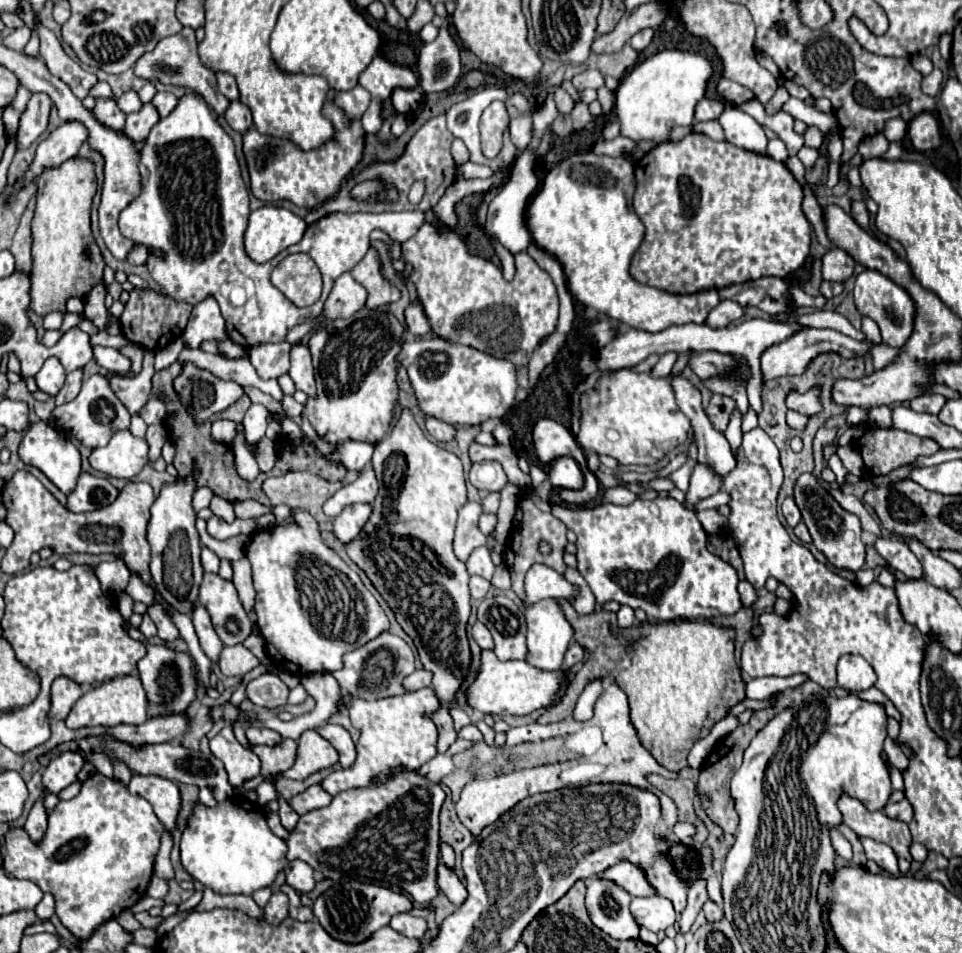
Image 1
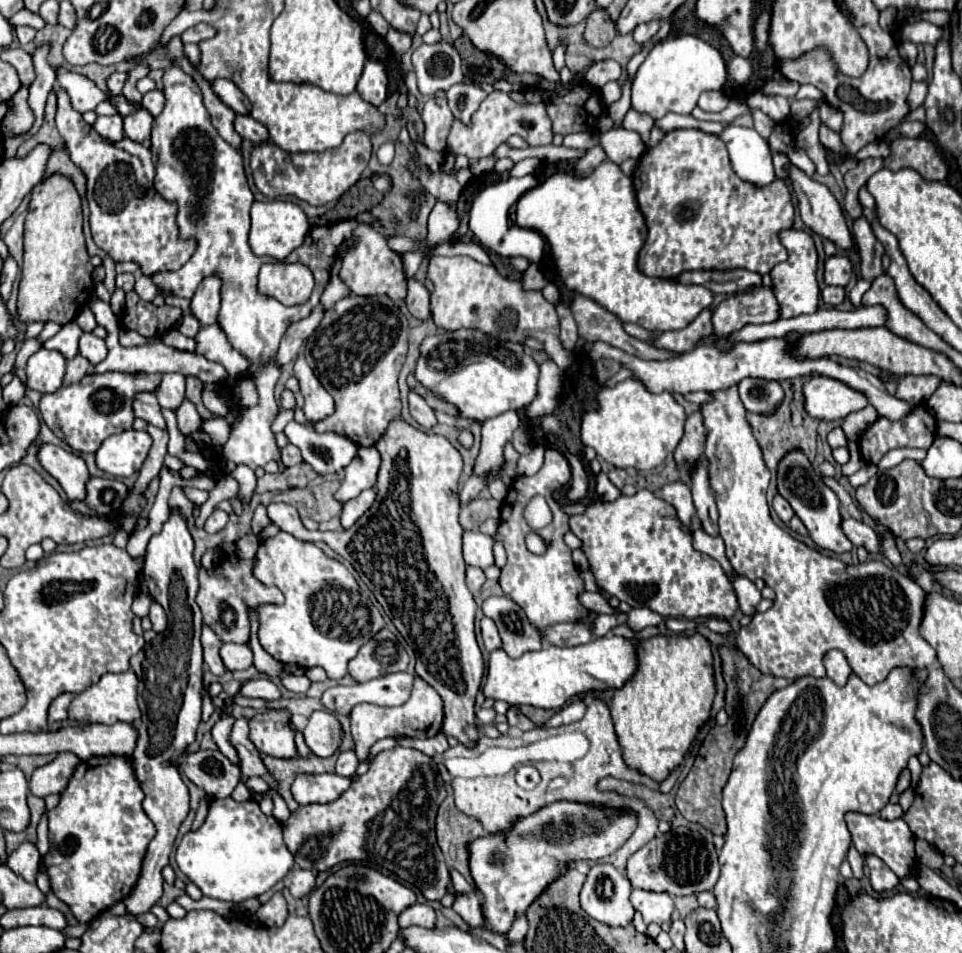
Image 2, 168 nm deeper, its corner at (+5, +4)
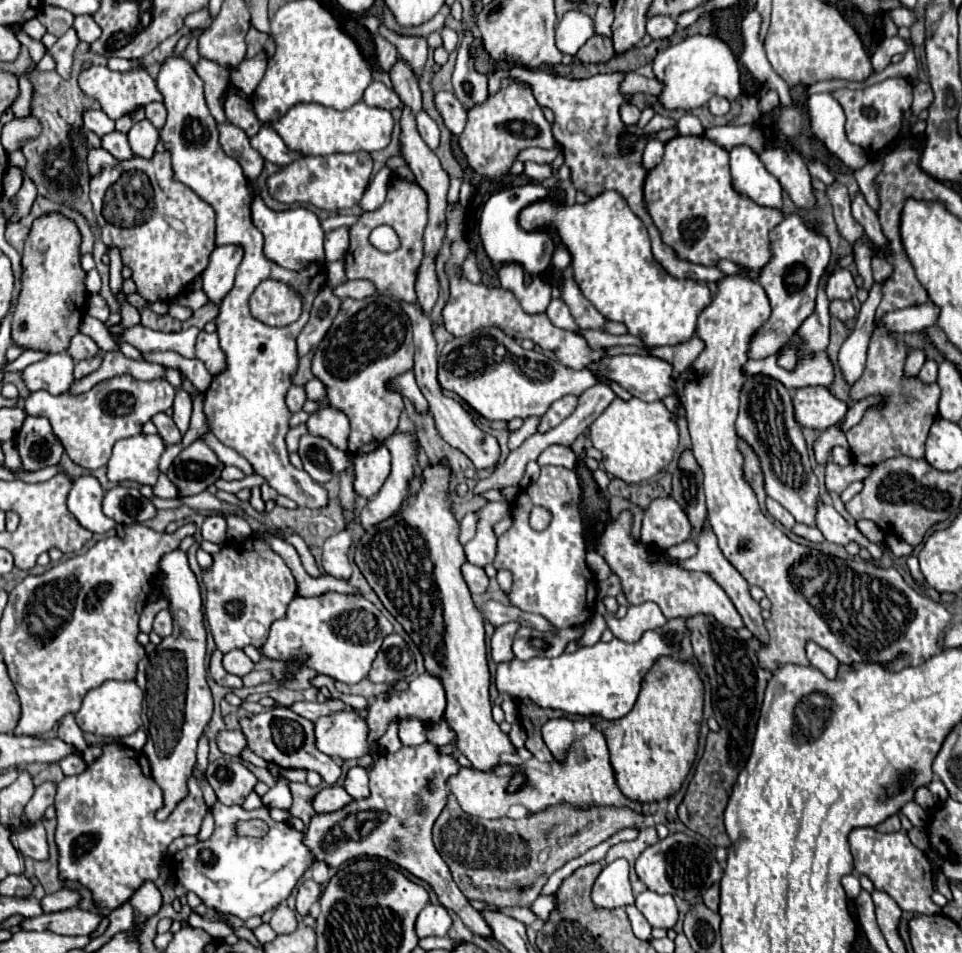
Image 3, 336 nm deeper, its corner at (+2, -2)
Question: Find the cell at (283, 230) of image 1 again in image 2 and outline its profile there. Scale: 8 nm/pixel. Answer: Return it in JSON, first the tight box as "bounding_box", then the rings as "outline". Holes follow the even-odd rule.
{"bounding_box":[249,200,311,260],"outline":[[[269,200],[269,202],[253,202],[251,206],[251,234],[249,246],[257,256],[273,256],[277,260],[285,260],[295,248],[299,248],[309,232],[311,224],[305,212],[293,204],[283,200]]]}

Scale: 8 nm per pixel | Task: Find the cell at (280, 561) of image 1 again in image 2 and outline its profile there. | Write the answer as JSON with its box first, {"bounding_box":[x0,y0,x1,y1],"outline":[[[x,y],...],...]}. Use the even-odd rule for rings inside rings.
{"bounding_box":[255,532,385,680],"outline":[[[287,532],[261,542],[255,554],[255,576],[265,586],[277,586],[285,596],[283,606],[259,608],[259,642],[279,662],[293,662],[301,668],[319,666],[329,678],[341,680],[359,648],[385,626],[379,610],[359,594],[357,580],[343,564]]]}

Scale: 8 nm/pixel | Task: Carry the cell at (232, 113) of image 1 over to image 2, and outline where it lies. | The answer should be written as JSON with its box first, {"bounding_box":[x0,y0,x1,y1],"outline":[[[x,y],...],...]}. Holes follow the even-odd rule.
{"bounding_box":[235,116,269,144],"outline":[[[237,116],[235,118],[235,130],[241,134],[241,138],[245,138],[253,144],[269,142],[267,128],[263,124],[259,124],[257,120],[253,120],[251,116]]]}

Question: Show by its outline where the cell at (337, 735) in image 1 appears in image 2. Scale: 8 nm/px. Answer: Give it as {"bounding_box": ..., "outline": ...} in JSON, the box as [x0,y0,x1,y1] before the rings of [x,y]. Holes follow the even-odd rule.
{"bounding_box":[337,752,359,778],"outline":[[[345,752],[345,754],[339,754],[339,760],[337,760],[337,774],[339,776],[347,776],[347,778],[355,778],[355,770],[359,766],[359,758],[355,752]]]}

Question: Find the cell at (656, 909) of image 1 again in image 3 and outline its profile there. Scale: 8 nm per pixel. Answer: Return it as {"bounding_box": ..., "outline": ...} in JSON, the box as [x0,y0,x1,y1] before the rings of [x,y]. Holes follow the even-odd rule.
{"bounding_box":[636,892,678,928],"outline":[[[642,892],[636,896],[636,908],[644,914],[650,926],[658,928],[674,928],[678,922],[678,908],[670,894],[656,894],[656,892]]]}

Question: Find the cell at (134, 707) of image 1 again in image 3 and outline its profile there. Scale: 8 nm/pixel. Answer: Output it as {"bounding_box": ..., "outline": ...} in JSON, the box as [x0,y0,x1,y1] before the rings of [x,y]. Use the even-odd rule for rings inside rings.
{"bounding_box":[76,680,144,738],"outline":[[[106,680],[102,686],[98,686],[86,694],[80,710],[76,712],[76,724],[84,732],[92,732],[96,736],[124,738],[140,728],[142,702],[144,702],[144,692],[138,688],[138,684],[134,680],[126,680],[126,682]]]}

